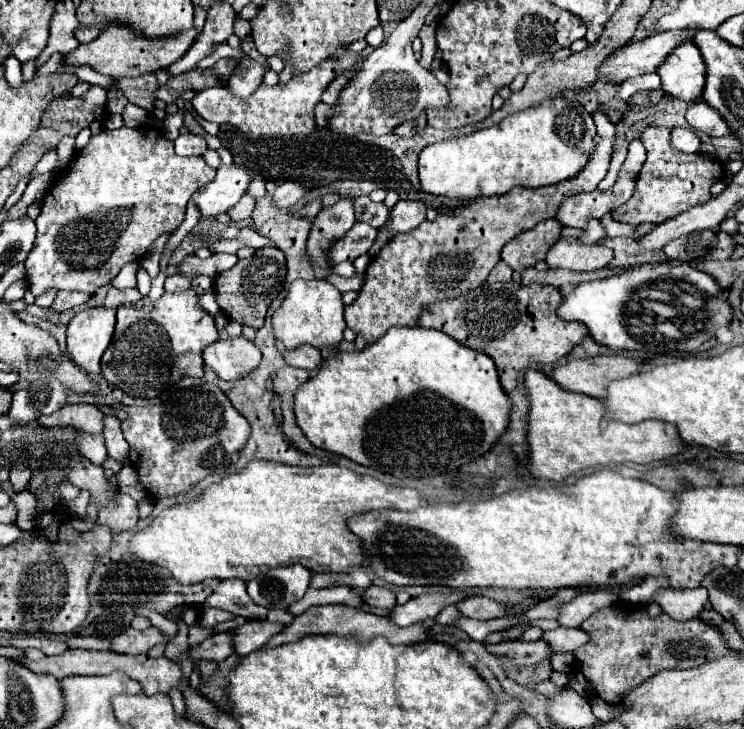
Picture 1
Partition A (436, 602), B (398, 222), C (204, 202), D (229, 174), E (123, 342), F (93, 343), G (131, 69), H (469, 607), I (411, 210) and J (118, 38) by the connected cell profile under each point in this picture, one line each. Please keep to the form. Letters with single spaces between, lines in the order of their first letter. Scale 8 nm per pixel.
A
B I
C D
E
F
G J
H

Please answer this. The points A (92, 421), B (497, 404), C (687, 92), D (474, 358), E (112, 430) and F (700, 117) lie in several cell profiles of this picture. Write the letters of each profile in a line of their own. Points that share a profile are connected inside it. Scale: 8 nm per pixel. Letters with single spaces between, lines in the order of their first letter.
A
B D
C
E
F

